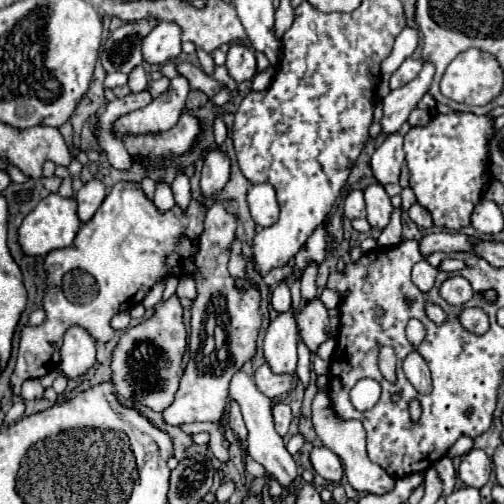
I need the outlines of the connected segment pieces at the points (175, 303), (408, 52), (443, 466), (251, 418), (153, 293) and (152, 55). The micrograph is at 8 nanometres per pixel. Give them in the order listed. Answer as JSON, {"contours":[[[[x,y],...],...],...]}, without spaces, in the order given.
{"contours":[[[[174,294],[156,308],[156,314],[130,328],[112,352],[112,382],[124,406],[148,406],[156,412],[164,412],[174,400],[176,390],[164,390],[164,386],[178,386],[180,364],[186,350],[186,328],[182,324],[182,304]]],[[[404,28],[396,42],[394,42],[394,48],[392,48],[392,54],[382,62],[382,76],[380,76],[380,88],[378,88],[378,98],[382,100],[388,92],[390,92],[390,86],[388,86],[388,80],[392,76],[392,72],[396,72],[396,68],[408,58],[412,56],[412,52],[416,50],[418,46],[418,32],[414,28]]],[[[448,456],[440,458],[436,464],[432,464],[432,468],[438,472],[442,484],[444,484],[444,496],[450,496],[454,490],[454,482],[456,482],[456,470],[452,466],[452,460]]],[[[236,372],[232,382],[230,382],[230,398],[236,400],[240,404],[240,410],[242,410],[242,416],[244,416],[244,422],[246,422],[246,428],[248,428],[248,454],[264,466],[264,470],[268,474],[272,474],[272,478],[282,486],[282,488],[290,488],[292,482],[298,478],[298,468],[296,468],[296,462],[292,460],[292,456],[288,454],[282,438],[276,434],[274,430],[274,422],[272,422],[272,412],[270,412],[270,406],[272,406],[272,400],[268,396],[264,396],[254,380],[244,372]]],[[[160,280],[150,292],[148,292],[148,296],[142,300],[142,304],[144,304],[144,308],[148,310],[148,308],[154,308],[160,300],[162,300],[162,292],[164,292],[164,282],[166,280]]],[[[160,22],[142,44],[142,54],[148,64],[164,64],[174,60],[182,52],[180,26],[172,22]]]]}

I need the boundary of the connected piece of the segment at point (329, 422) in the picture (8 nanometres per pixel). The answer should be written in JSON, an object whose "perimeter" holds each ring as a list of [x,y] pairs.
{"perimeter":[[[328,388],[318,390],[312,402],[312,422],[314,422],[314,430],[322,446],[330,448],[342,460],[346,478],[354,490],[370,492],[370,494],[386,494],[394,488],[394,478],[388,476],[378,464],[374,464],[366,454],[366,432],[364,432],[362,422],[360,420],[340,420],[336,412],[332,412],[332,400],[328,396]]]}

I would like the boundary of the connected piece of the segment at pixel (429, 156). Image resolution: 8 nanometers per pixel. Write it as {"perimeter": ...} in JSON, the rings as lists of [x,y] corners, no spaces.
{"perimeter":[[[438,112],[426,126],[410,128],[404,136],[410,188],[418,202],[432,214],[434,226],[460,230],[470,224],[472,208],[480,202],[482,190],[490,180],[488,156],[494,134],[494,118],[490,116],[476,116],[472,112]]]}

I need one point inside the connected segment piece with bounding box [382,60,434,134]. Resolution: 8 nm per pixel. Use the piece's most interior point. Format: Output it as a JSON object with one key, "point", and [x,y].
{"point":[399,103]}

